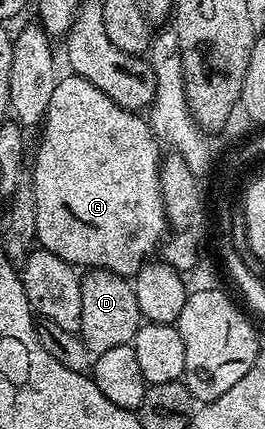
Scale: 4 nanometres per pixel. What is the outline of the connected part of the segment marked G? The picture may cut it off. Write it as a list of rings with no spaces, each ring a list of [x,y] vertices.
[[[59,77],[56,92],[48,100],[48,112],[41,127],[42,143],[38,146],[38,155],[32,158],[36,242],[41,249],[60,256],[60,260],[72,267],[107,270],[129,279],[142,269],[153,255],[150,253],[159,249],[160,239],[168,230],[158,171],[160,142],[141,113],[120,108],[120,104],[104,96],[88,80],[69,77]]]

